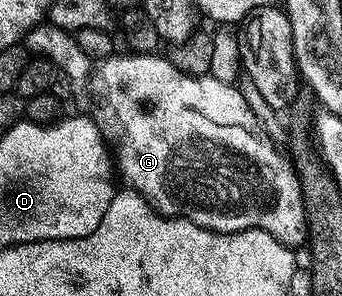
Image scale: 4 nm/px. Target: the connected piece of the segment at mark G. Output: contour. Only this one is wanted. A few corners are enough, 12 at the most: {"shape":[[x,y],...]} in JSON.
{"shape":[[37,23],[116,171],[167,217],[307,242],[302,186],[237,86],[89,59]]}

